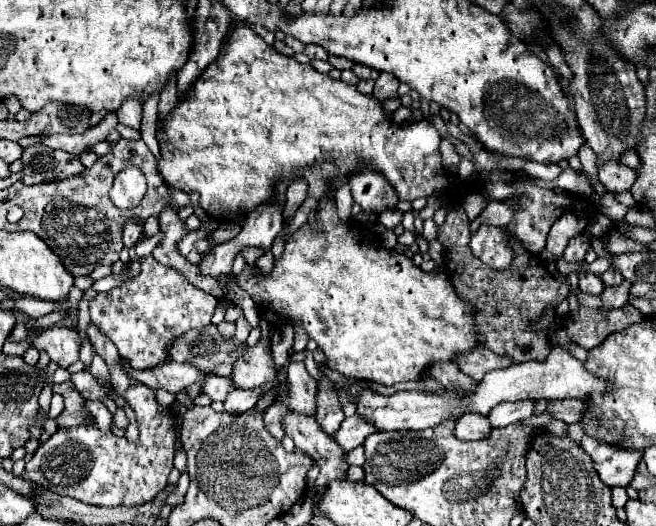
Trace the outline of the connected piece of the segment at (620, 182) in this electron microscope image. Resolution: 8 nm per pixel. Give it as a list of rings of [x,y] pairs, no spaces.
[[[602,164],[602,168],[598,168],[598,178],[608,192],[620,194],[634,186],[636,172],[624,164]]]

